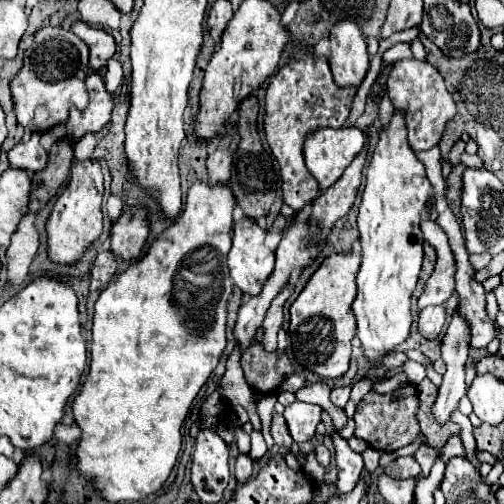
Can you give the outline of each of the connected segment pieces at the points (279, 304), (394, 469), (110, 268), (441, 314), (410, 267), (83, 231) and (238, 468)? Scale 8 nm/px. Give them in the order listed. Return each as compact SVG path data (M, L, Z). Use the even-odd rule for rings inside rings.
M289 283L275 299L273 299L273 305L267 309L267 315L265 315L265 321L263 321L263 349L267 353L273 353L277 349L277 331L283 323L283 305L285 301L289 299L289 295L293 293L293 285Z
M399 457L385 467L385 473L393 479L409 479L417 477L421 473L421 467L413 457Z
M109 251L99 253L95 259L95 267L91 271L91 291L107 287L115 277L115 271L117 271L117 259Z
M425 307L419 313L419 333L425 339L437 339L443 323L445 323L445 309L443 307Z
M395 111L391 123L383 129L379 143L375 147L375 153L369 161L367 173L365 173L367 185L361 197L359 205L359 237L361 237L361 269L357 273L357 297L353 301L353 313L357 317L357 337L363 343L367 359L373 359L375 363L381 363L381 357L389 351L395 351L399 343L403 343L409 337L411 327L411 293L417 283L417 275L423 263L423 235L419 229L421 223L421 211L425 209L425 201L431 193L431 183L425 175L423 163L413 155L409 149L407 137L405 137L405 123L401 121L401 113Z
M95 159L75 161L75 165L71 167L71 179L67 183L67 189L57 199L53 213L47 221L51 261L75 263L83 255L83 251L101 235L103 225L101 199L103 199L103 171L99 161Z
M239 455L235 463L235 477L239 483L247 483L253 473L253 459L249 455Z

